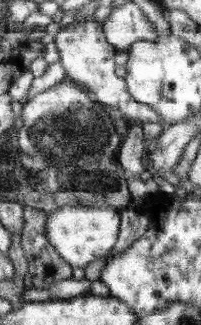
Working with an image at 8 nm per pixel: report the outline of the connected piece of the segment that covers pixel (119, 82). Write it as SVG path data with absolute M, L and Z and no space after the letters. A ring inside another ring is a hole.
M94 18L85 19L69 24L65 29L55 35L55 45L60 55L60 61L65 69L65 77L83 88L93 100L106 105L112 110L119 110L130 123L153 122L159 123L164 128L165 119L151 106L139 103L128 89L126 79L117 75L116 47L106 38L103 22Z

